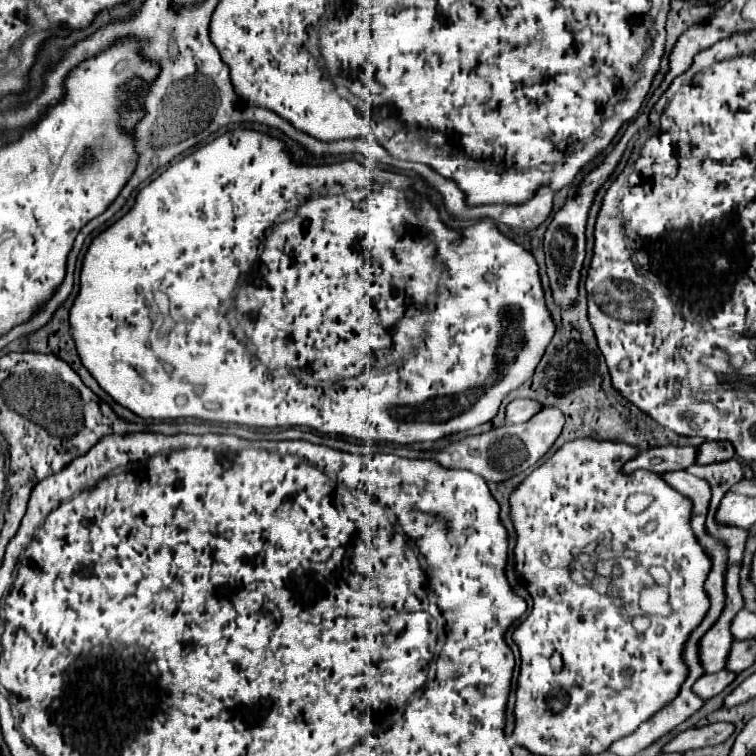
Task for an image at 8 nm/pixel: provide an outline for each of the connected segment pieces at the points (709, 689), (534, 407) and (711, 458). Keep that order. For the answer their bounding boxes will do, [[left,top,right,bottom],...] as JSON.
[[693,670,737,700],[507,398,543,424],[697,442,735,464]]

